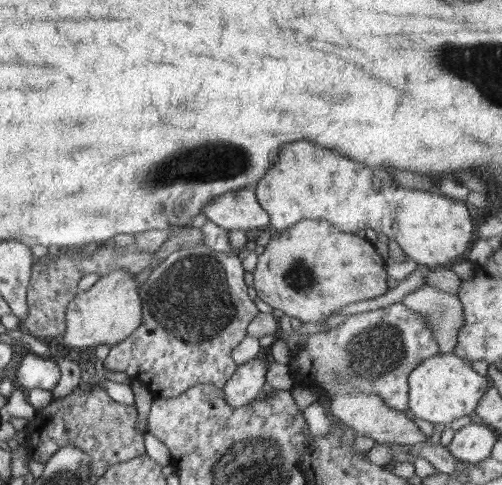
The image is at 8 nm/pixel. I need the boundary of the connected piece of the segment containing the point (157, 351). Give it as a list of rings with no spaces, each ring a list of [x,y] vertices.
[[[194,246],[194,248],[182,248],[182,250],[174,251],[170,253],[164,261],[162,261],[148,277],[148,280],[141,284],[139,288],[140,300],[142,301],[142,323],[140,327],[126,338],[122,340],[120,344],[116,344],[110,348],[110,353],[106,356],[103,361],[103,366],[110,373],[123,372],[131,377],[133,381],[138,381],[139,383],[144,383],[146,388],[151,391],[151,394],[156,397],[168,397],[173,398],[179,396],[198,386],[200,383],[210,383],[216,388],[223,388],[225,382],[228,381],[237,370],[239,364],[230,358],[234,348],[242,342],[246,337],[246,331],[248,331],[248,326],[251,320],[258,314],[258,309],[256,305],[250,301],[248,297],[248,287],[244,281],[245,270],[242,267],[242,262],[238,255],[231,255],[226,253],[221,253],[218,251],[212,251],[210,247]]]

